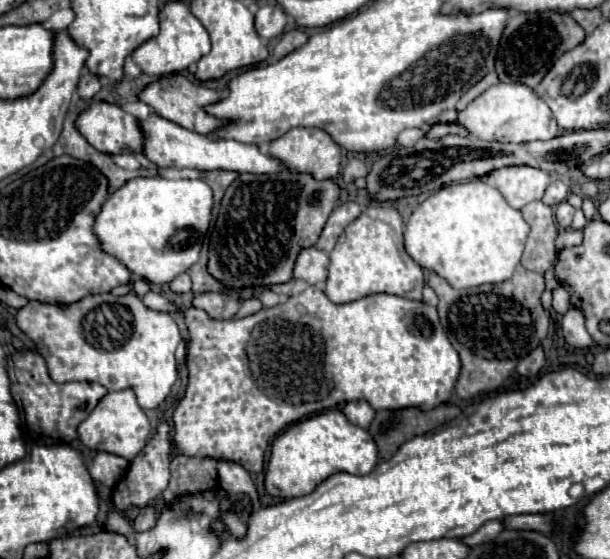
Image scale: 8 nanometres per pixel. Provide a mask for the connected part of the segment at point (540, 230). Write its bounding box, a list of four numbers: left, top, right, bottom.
[520,202,558,274]

